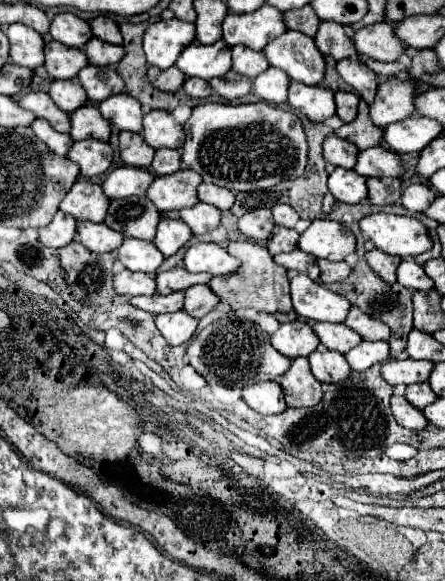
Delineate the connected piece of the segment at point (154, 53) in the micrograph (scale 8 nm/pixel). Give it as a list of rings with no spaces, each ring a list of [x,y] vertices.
[[[172,18],[168,22],[158,20],[148,26],[144,34],[144,52],[150,66],[158,66],[160,70],[170,68],[184,46],[188,46],[196,36],[196,24],[182,22]]]

